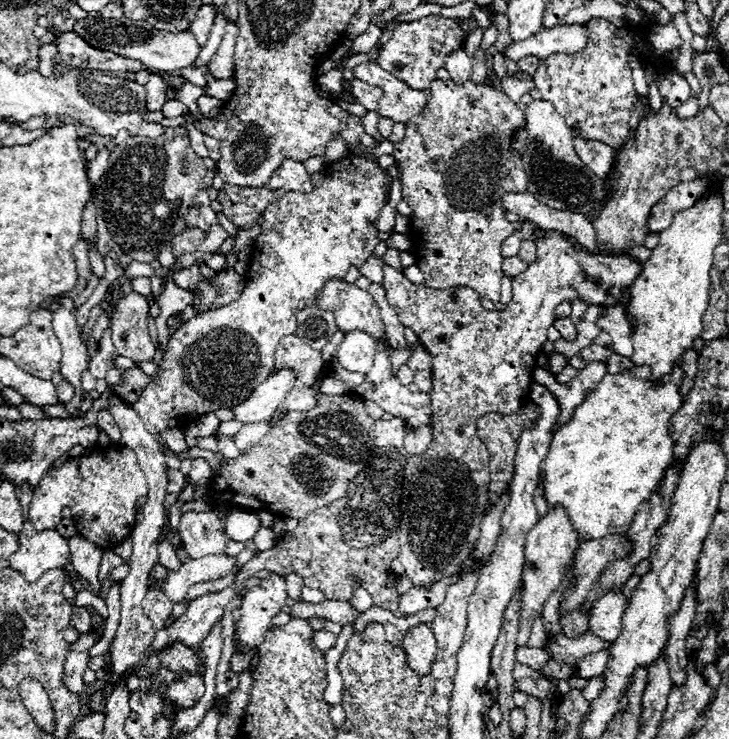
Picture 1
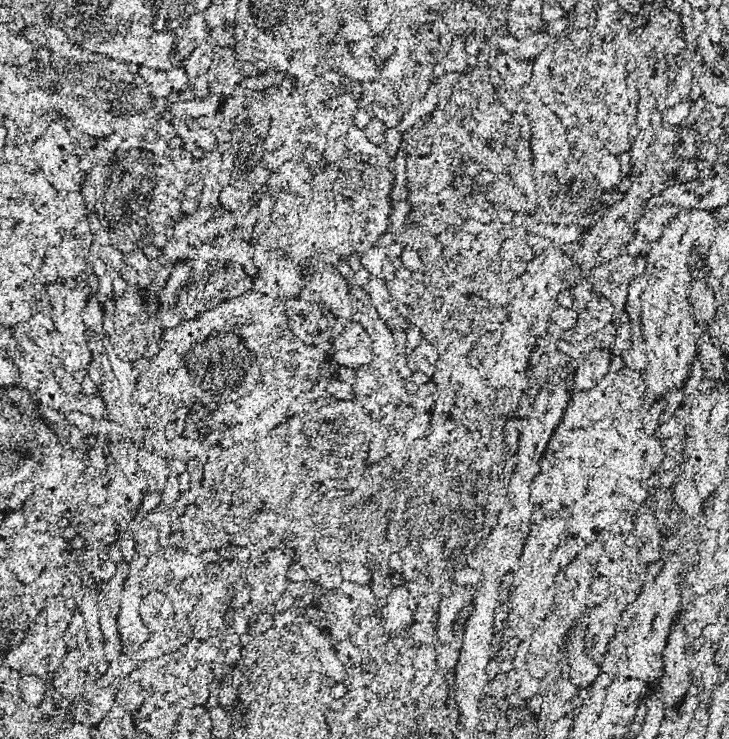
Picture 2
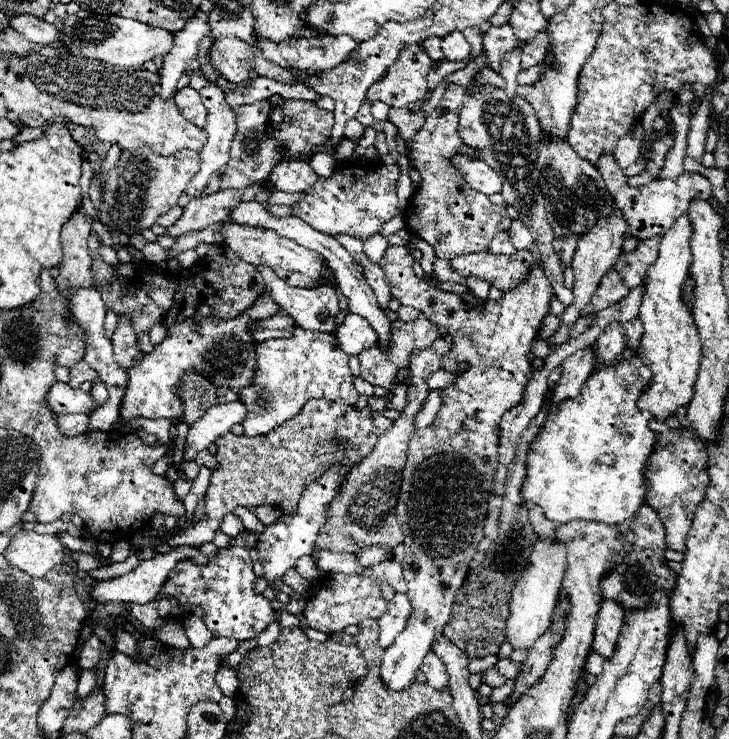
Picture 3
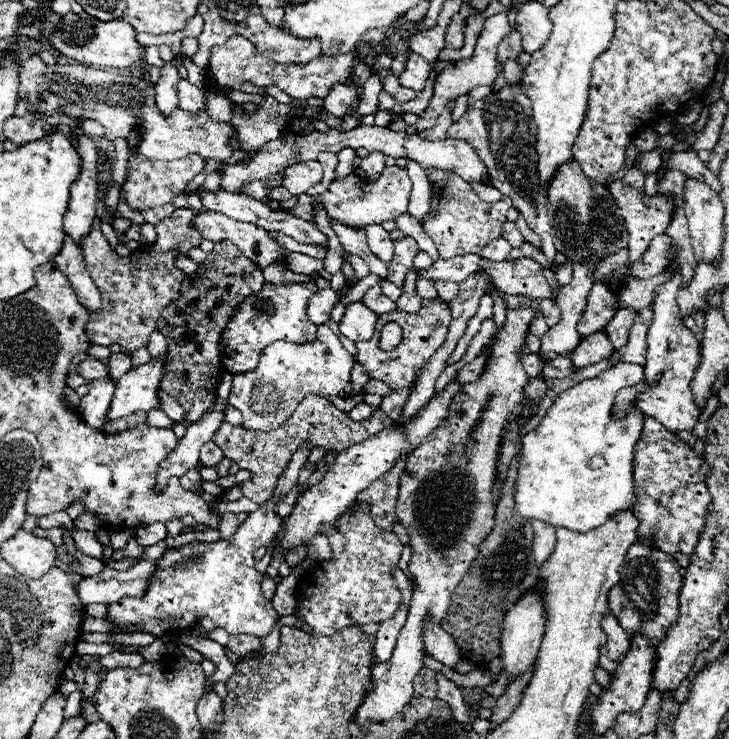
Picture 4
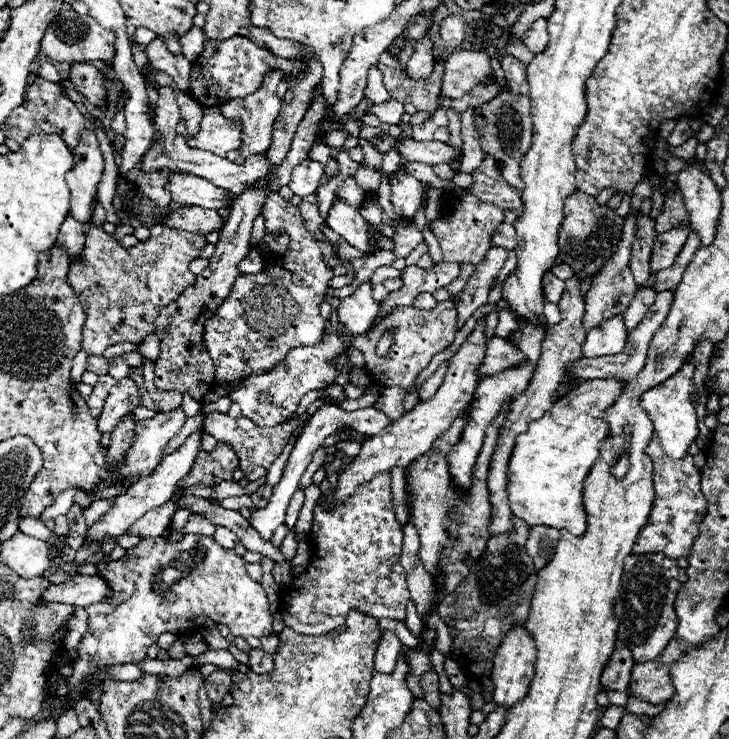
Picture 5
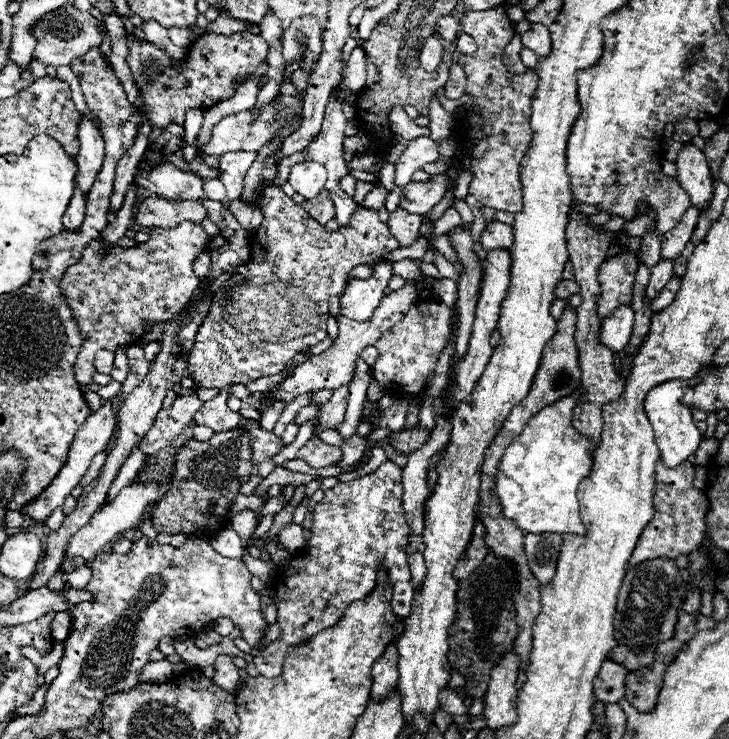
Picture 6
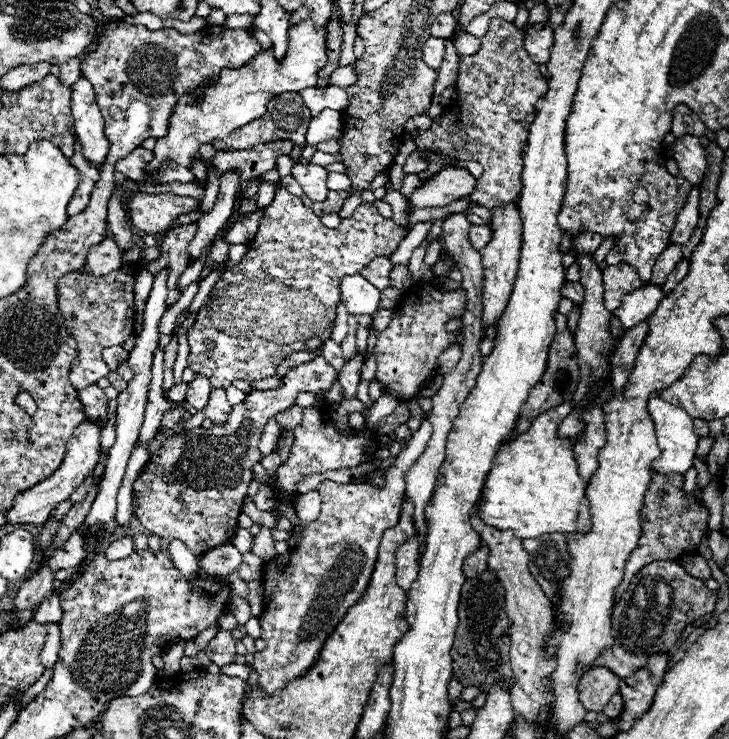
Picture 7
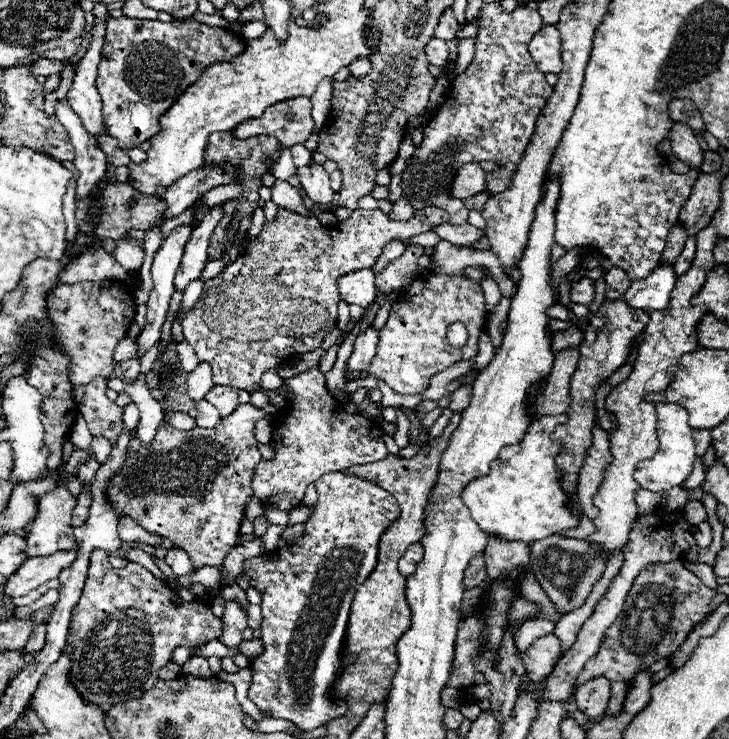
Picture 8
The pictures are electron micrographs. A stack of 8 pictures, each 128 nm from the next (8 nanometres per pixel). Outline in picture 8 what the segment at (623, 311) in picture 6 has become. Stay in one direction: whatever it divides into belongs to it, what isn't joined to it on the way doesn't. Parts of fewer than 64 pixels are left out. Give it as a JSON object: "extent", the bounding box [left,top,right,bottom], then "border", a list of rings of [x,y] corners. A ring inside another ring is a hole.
{"extent":[624,266,676,312],"border":[[[658,266],[646,280],[632,282],[632,288],[624,294],[624,302],[630,308],[654,312],[658,308],[666,308],[670,294],[676,284],[674,266]]]}

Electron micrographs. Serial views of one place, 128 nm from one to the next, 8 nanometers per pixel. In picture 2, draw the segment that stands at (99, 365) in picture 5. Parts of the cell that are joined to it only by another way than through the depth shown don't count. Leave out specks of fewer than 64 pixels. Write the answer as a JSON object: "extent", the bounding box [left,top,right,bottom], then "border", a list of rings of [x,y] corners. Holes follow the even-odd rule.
{"extent":[60,370,86,394],"border":[[[86,370],[66,374],[66,376],[60,380],[60,388],[62,388],[64,392],[72,392],[72,394],[76,394],[76,392],[80,392],[80,384],[82,384],[84,378],[86,378]]]}

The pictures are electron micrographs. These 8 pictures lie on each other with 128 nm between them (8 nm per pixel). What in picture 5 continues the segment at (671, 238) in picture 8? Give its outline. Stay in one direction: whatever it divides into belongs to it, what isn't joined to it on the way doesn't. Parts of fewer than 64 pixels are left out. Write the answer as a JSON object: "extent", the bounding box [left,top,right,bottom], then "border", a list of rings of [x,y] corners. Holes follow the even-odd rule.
{"extent":[622,290,656,330],"border":[[[638,290],[636,298],[632,300],[632,304],[628,306],[628,310],[622,314],[624,316],[624,326],[628,326],[630,330],[634,330],[640,320],[644,318],[646,310],[650,308],[650,304],[654,304],[654,298],[656,298],[656,292],[654,290]]]}

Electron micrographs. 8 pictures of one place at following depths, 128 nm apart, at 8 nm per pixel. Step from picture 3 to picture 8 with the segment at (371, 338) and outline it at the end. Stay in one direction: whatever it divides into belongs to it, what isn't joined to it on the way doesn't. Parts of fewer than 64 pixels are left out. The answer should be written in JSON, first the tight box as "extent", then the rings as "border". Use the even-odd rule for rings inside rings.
{"extent":[338,268,376,308],"border":[[[371,268],[350,272],[338,280],[340,298],[348,304],[358,304],[362,308],[370,306],[376,298],[375,274]]]}

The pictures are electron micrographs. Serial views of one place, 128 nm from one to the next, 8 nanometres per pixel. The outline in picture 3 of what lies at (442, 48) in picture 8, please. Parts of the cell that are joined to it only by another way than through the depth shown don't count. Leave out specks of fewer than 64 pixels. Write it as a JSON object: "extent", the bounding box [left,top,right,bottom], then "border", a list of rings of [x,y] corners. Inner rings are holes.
{"extent":[368,44,433,106],"border":[[[406,44],[398,60],[386,68],[384,76],[368,88],[368,100],[382,100],[388,106],[408,106],[428,92],[426,76],[433,62],[420,44]]]}

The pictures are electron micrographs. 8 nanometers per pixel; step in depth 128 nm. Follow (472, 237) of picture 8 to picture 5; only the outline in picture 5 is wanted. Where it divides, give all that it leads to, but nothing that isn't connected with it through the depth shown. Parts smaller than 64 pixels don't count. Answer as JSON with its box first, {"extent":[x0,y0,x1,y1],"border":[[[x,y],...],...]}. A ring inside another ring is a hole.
{"extent":[492,222,518,248],"border":[[[508,222],[500,224],[500,228],[496,230],[496,234],[492,236],[492,246],[502,246],[502,248],[516,248],[518,246],[518,236],[516,236],[516,228]]]}

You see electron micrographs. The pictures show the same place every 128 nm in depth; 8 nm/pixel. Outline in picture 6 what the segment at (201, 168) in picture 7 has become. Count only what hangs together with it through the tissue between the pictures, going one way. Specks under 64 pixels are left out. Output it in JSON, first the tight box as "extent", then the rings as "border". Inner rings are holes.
{"extent":[184,110,226,202],"border":[[[188,110],[184,118],[186,138],[184,138],[184,156],[186,160],[192,160],[196,156],[196,144],[198,144],[198,132],[202,128],[202,110]],[[202,180],[202,182],[204,182],[204,190],[206,190],[208,198],[218,200],[218,202],[224,202],[226,188],[222,186],[222,182],[220,182],[220,180]]]}

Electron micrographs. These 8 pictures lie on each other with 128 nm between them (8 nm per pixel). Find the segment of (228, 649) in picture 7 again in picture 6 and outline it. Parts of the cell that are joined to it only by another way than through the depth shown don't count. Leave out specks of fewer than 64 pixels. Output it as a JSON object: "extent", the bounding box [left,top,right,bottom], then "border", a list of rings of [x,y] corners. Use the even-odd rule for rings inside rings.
{"extent":[212,654,240,692],"border":[[[220,654],[214,662],[214,678],[212,682],[218,686],[218,688],[224,688],[228,692],[234,692],[238,682],[240,682],[240,676],[238,676],[238,668],[232,664],[232,658],[226,656],[226,654]]]}

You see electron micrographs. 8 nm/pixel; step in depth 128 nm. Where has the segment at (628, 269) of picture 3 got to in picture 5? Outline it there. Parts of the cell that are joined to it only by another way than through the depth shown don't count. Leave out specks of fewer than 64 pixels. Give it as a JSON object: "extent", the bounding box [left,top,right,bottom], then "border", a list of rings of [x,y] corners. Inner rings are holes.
{"extent":[650,226,690,272],"border":[[[686,226],[658,234],[654,240],[654,246],[652,246],[652,254],[650,254],[650,270],[658,272],[664,268],[670,268],[674,264],[676,256],[680,254],[688,234],[690,234],[690,228],[686,228]]]}

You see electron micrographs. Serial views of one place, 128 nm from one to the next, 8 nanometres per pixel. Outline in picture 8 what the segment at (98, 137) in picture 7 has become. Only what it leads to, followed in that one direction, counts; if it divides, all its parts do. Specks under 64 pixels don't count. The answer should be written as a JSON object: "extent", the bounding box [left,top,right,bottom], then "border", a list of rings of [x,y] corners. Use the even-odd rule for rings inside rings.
{"extent":[66,2,108,140],"border":[[[104,2],[94,4],[94,16],[96,16],[96,28],[90,42],[88,52],[84,54],[78,72],[74,76],[74,84],[66,96],[70,108],[80,116],[84,130],[98,140],[98,136],[106,134],[108,128],[102,118],[102,100],[96,88],[96,68],[100,62],[100,50],[104,46],[104,34],[106,34],[106,6]]]}

